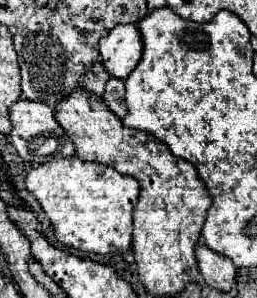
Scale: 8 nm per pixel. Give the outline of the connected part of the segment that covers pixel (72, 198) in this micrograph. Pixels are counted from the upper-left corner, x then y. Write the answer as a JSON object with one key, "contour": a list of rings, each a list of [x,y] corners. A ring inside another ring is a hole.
{"contour":[[[74,155],[38,165],[26,175],[26,187],[40,201],[62,245],[102,255],[130,247],[132,211],[140,195],[140,185],[134,177],[100,163],[82,161]]]}

